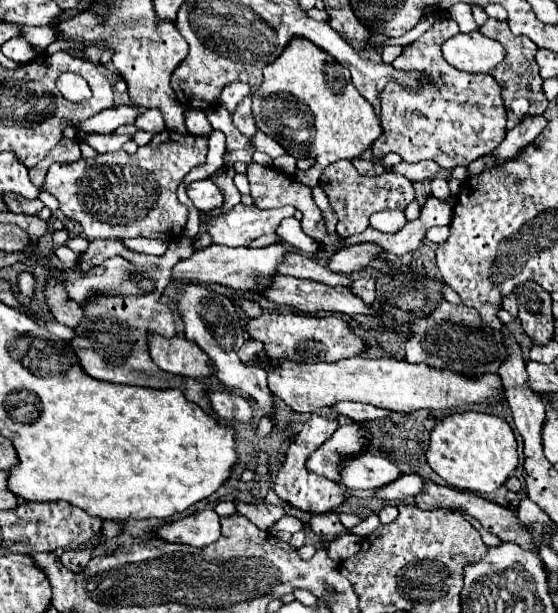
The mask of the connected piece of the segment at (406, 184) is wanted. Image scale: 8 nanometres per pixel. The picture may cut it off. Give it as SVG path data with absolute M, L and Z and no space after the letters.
M337 160L337 162L329 164L325 168L325 176L321 176L319 186L325 190L333 210L339 216L337 232L343 238L363 232L369 226L371 214L375 214L379 210L405 210L407 204L415 198L413 184L407 178L403 178L395 172L385 172L381 176L375 176L375 178L361 176L349 160Z

